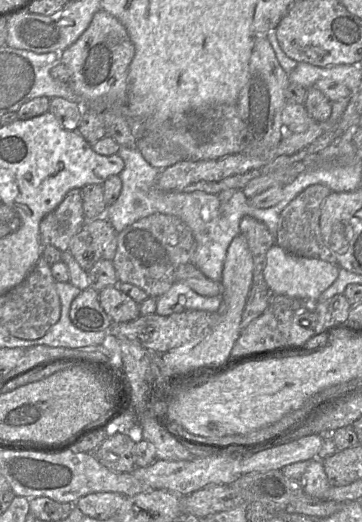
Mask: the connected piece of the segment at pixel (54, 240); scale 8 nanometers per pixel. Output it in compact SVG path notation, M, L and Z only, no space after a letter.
M81 189L70 190L59 206L47 214L41 221L39 227L40 242L42 246L55 246L60 251L69 250L69 245L73 237L79 232L85 223L83 212L83 200Z

